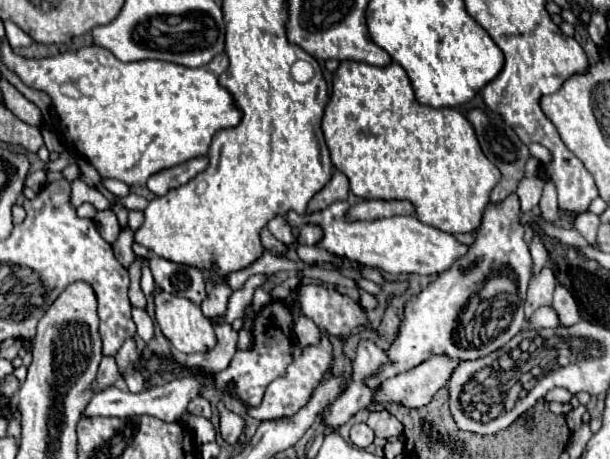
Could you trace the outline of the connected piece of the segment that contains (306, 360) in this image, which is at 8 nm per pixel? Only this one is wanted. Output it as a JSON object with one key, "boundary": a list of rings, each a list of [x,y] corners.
{"boundary":[[[323,334],[321,342],[317,346],[309,346],[303,350],[303,354],[287,368],[287,374],[281,378],[275,378],[267,392],[265,398],[261,402],[259,408],[249,408],[247,414],[251,418],[257,420],[279,420],[279,418],[293,418],[311,398],[313,388],[317,386],[317,382],[323,378],[323,374],[329,370],[329,362],[331,362],[331,342],[329,338]]]}

